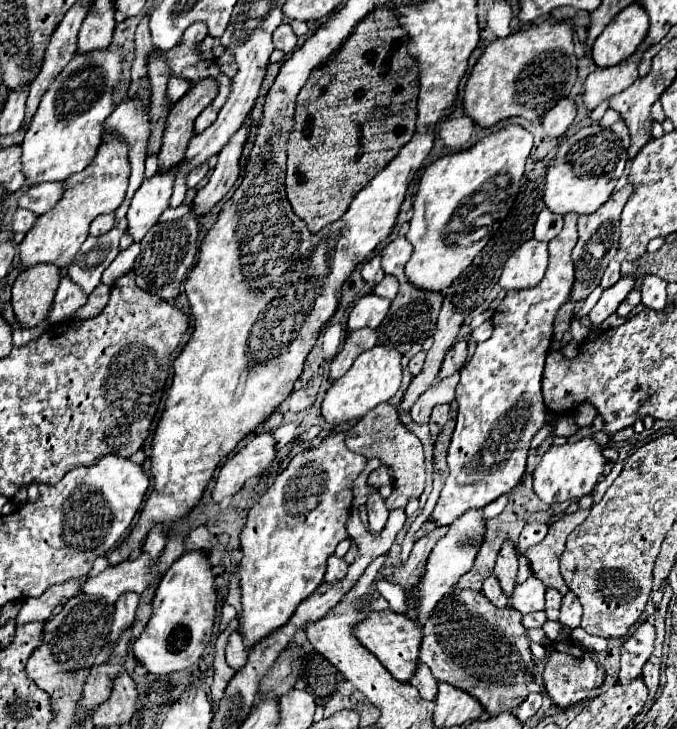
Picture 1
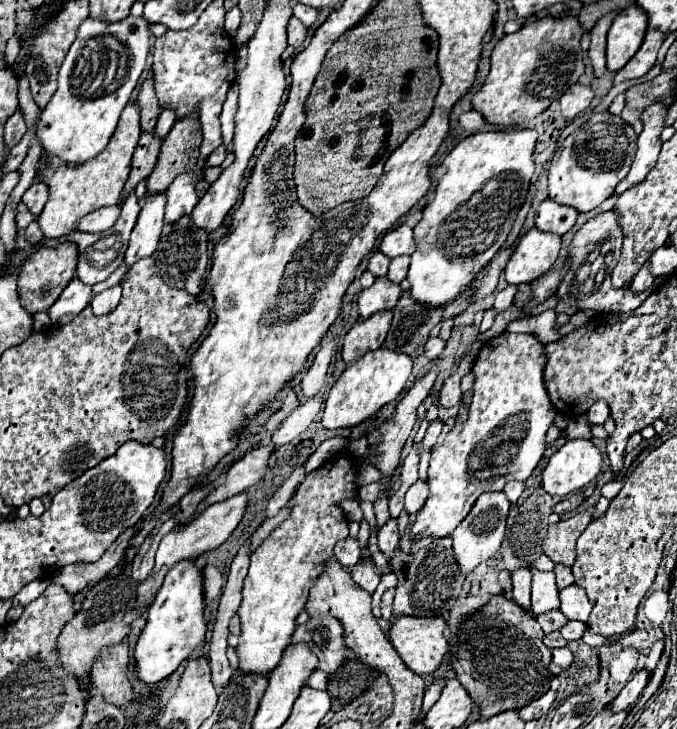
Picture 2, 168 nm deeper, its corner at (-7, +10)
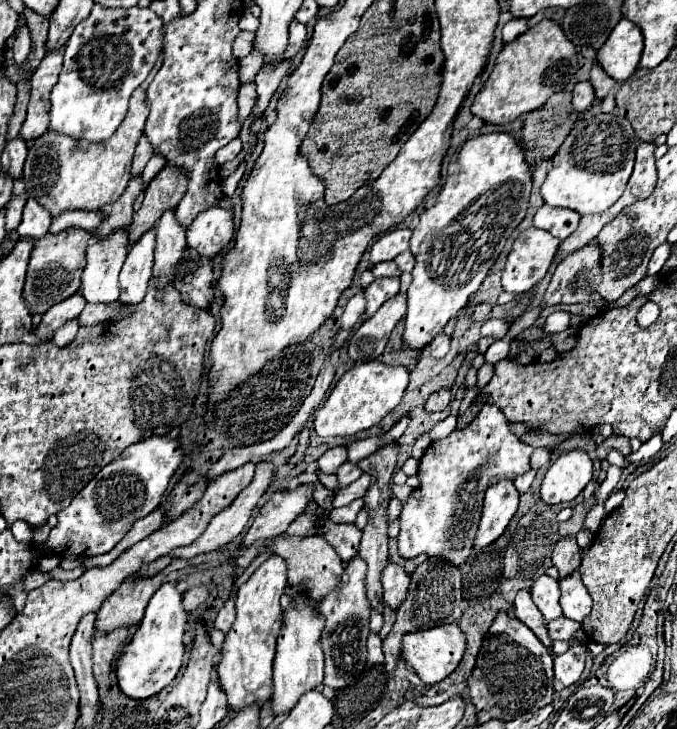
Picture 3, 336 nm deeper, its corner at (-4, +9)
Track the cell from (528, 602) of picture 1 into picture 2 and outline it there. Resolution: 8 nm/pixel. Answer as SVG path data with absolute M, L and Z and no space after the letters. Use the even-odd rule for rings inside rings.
M534 572L532 576L532 612L542 614L560 608L554 572Z

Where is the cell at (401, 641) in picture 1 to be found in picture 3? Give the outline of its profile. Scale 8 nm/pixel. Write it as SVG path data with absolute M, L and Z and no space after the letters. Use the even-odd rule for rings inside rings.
M457 623L439 625L433 629L427 629L427 631L405 633L403 641L401 641L401 657L415 669L415 673L427 685L435 685L439 681L443 681L449 673L453 673L455 667L459 665L463 653L465 653L465 635L457 627Z

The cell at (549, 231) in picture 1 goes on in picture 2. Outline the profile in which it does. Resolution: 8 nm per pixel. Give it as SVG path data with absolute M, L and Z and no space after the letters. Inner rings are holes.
M544 200L536 210L536 228L552 234L566 234L576 224L578 212L570 206L560 206L552 200Z

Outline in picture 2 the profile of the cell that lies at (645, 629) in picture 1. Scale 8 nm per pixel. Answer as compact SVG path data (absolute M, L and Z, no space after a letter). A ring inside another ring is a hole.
M640 670L636 672L636 676L626 684L626 688L618 694L618 698L612 702L612 712L620 712L620 710L628 710L632 708L638 698L640 698L640 692L642 688L648 684L648 672L646 670Z

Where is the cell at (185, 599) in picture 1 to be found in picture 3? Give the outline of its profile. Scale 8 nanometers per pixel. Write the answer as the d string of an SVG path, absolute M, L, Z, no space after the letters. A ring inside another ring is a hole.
M177 581L163 583L163 587L159 587L159 591L151 597L137 633L125 645L125 653L117 659L117 681L125 695L133 699L147 699L167 687L181 669L185 655L183 635L189 619L189 613L183 609L181 599L183 593L177 589Z

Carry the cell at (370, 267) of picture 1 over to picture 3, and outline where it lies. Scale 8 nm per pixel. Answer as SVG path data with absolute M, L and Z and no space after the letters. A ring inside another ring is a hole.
M385 261L385 263L377 263L371 267L371 273L375 277L399 277L401 271L397 269L397 265L393 261Z

